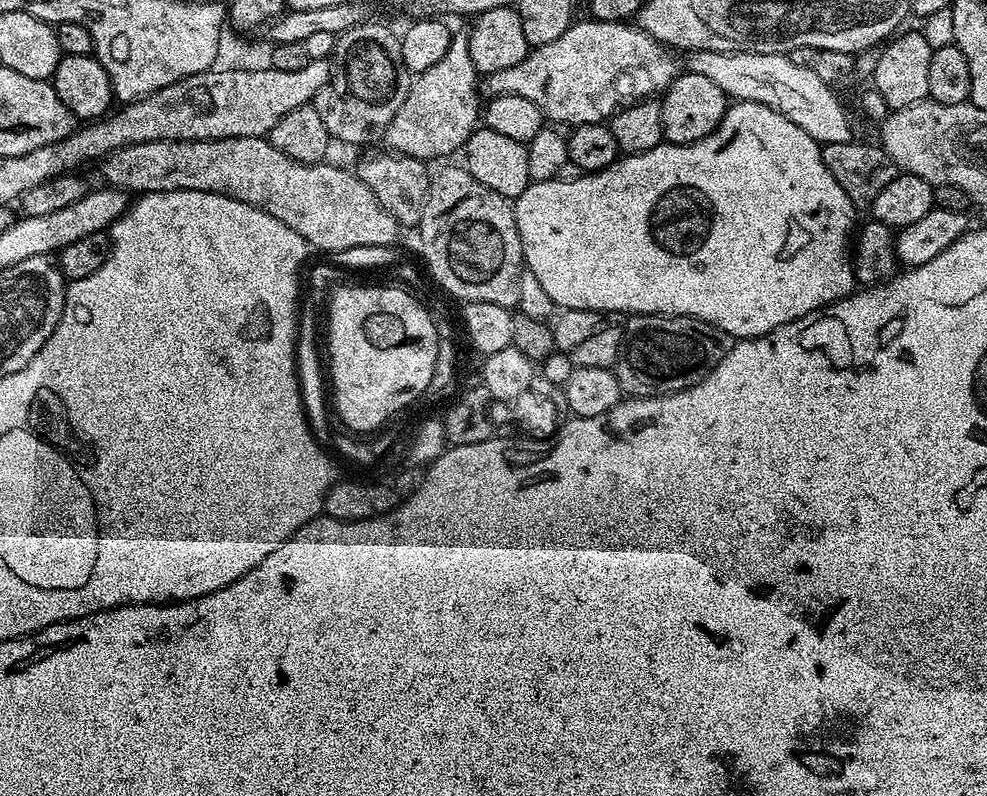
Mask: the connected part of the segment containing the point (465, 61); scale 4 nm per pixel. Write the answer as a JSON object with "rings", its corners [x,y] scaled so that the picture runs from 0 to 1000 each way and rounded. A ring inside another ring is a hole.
{"rings":[[[467,38],[459,44],[456,63],[452,63],[448,78],[436,83],[436,88],[420,92],[415,113],[411,118],[411,128],[407,128],[407,138],[399,143],[399,153],[395,153],[387,176],[404,196],[418,196],[431,204],[439,204],[438,201],[444,200],[446,195],[465,192],[476,168],[482,165],[487,146],[488,126],[484,119],[484,92],[480,73],[476,73],[474,41]]]}

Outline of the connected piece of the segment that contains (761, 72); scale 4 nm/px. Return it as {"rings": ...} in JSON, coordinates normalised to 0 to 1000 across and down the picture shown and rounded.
{"rings":[[[707,63],[696,67],[695,75],[696,89],[715,93],[735,121],[746,128],[759,126],[788,138],[788,143],[800,148],[804,158],[813,158],[813,163],[833,183],[864,175],[863,151],[850,123],[843,117],[846,116],[844,107],[833,103],[821,83],[809,83],[801,69]]]}

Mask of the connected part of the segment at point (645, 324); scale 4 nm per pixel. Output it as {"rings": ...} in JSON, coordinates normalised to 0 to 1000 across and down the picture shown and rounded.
{"rings":[[[636,397],[630,407],[628,442],[622,466],[629,494],[637,499],[680,497],[704,482],[710,482],[740,445],[744,425],[698,397]]]}

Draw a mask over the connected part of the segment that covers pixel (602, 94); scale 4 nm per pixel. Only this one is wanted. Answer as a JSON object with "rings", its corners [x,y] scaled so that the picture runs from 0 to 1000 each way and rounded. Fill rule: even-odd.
{"rings":[[[585,24],[569,48],[538,62],[525,83],[493,92],[488,116],[494,123],[534,123],[556,152],[564,151],[559,152],[564,157],[611,156],[619,152],[630,133],[676,116],[691,89],[681,70],[672,55],[639,29]]]}

